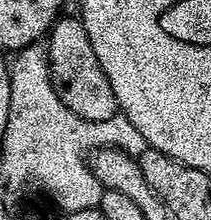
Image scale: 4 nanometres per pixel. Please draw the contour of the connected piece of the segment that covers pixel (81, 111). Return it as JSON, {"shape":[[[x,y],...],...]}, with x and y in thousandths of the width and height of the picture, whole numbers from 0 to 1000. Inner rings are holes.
{"shape":[[[384,82],[256,91],[209,177],[237,364],[303,477],[341,495],[384,541],[417,550],[512,550],[512,532],[564,518],[559,464],[531,423],[531,386],[512,386],[512,350],[493,350],[493,314],[474,314],[474,277],[455,277],[455,236],[436,223],[436,186],[417,186],[417,145],[398,132]]]}

